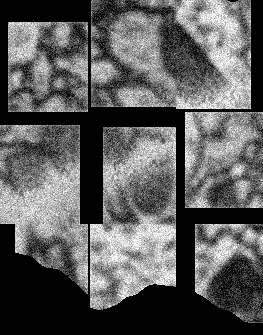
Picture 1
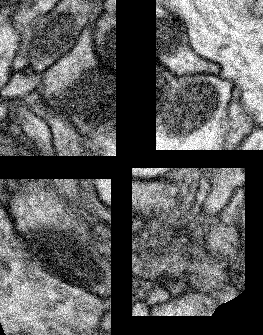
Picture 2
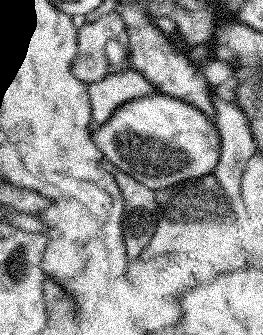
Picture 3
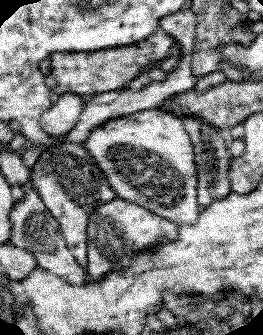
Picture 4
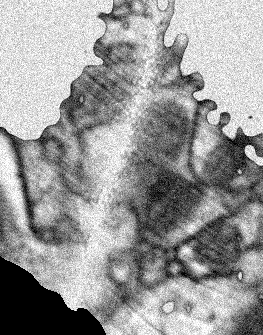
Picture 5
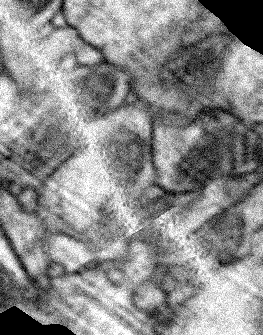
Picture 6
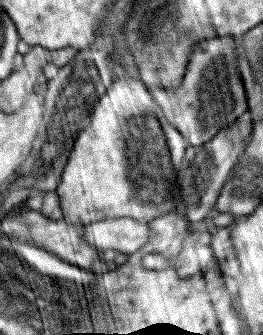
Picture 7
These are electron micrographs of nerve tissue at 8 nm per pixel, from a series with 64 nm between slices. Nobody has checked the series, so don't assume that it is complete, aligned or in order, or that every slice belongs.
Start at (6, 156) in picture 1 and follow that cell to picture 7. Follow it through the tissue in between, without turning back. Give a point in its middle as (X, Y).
(210, 98)

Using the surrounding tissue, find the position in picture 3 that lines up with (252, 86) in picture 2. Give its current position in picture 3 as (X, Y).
(69, 129)

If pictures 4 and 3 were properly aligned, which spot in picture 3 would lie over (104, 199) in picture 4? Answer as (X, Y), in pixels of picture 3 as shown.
(159, 203)

